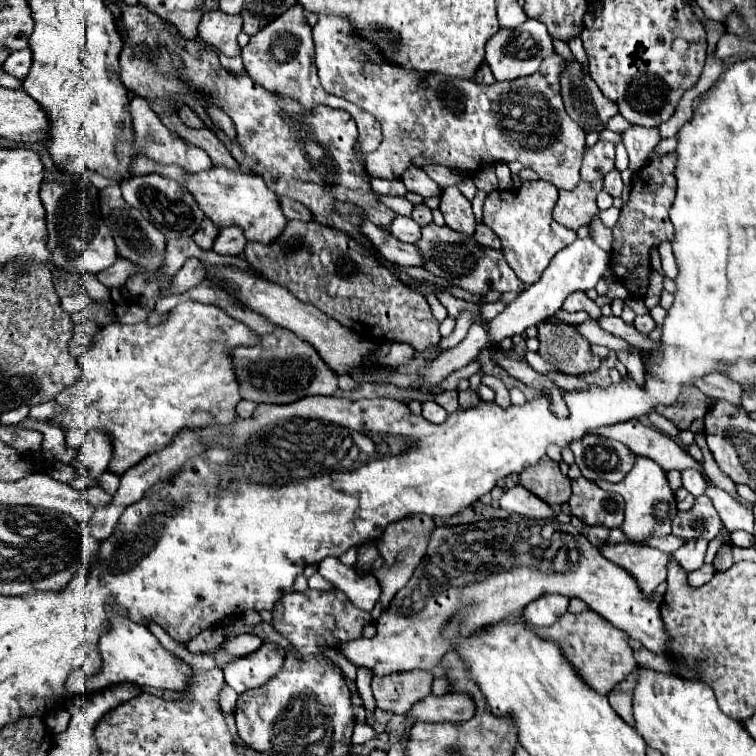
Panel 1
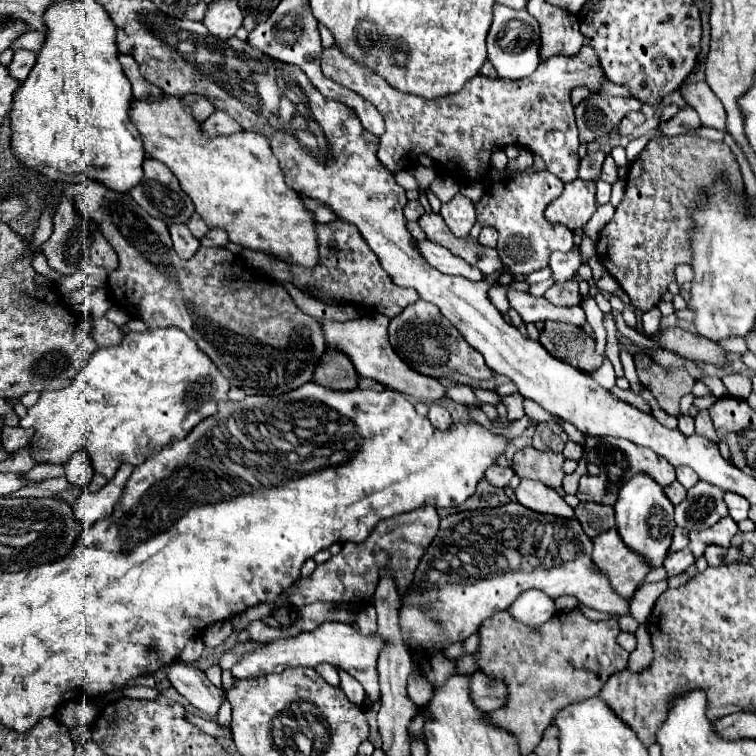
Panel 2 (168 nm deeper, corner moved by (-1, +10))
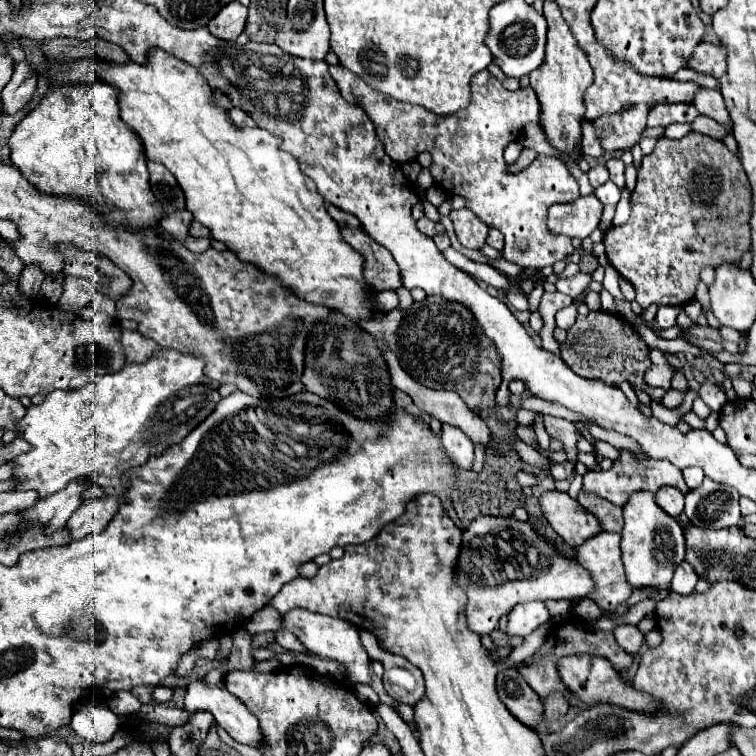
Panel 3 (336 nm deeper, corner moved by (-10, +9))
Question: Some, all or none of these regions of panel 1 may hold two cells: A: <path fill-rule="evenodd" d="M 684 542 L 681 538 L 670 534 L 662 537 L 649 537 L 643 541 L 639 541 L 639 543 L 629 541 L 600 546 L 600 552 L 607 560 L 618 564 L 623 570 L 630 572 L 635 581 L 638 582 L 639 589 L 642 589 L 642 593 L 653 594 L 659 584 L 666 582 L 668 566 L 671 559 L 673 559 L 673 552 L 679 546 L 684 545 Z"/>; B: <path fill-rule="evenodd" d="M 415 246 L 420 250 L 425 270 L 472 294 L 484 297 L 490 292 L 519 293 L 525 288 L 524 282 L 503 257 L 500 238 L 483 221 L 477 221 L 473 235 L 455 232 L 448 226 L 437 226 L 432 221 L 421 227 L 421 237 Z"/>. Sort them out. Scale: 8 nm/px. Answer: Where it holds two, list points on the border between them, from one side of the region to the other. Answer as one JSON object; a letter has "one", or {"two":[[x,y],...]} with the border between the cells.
{"A":{"two":[[638,544],[657,547],[672,555]]},"B":{"two":[[473,235],[473,238],[479,244],[500,249]]}}

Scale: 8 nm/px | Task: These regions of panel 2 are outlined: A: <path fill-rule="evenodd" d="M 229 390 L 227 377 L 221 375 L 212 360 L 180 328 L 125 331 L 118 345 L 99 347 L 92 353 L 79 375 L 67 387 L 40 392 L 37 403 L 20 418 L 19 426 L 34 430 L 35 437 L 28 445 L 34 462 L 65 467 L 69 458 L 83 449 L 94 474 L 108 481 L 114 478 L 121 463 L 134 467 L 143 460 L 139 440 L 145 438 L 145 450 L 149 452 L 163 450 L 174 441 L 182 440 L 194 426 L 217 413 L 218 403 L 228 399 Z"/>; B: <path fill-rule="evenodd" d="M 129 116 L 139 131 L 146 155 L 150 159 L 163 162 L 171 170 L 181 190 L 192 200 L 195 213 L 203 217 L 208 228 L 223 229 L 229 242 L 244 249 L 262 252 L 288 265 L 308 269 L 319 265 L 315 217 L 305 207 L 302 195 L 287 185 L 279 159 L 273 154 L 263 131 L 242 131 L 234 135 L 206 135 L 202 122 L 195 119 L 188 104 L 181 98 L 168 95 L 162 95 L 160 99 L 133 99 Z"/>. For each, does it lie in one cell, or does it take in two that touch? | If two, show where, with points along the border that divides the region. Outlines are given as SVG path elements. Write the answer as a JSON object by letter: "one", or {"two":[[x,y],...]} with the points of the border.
{"A":"one","B":"one"}

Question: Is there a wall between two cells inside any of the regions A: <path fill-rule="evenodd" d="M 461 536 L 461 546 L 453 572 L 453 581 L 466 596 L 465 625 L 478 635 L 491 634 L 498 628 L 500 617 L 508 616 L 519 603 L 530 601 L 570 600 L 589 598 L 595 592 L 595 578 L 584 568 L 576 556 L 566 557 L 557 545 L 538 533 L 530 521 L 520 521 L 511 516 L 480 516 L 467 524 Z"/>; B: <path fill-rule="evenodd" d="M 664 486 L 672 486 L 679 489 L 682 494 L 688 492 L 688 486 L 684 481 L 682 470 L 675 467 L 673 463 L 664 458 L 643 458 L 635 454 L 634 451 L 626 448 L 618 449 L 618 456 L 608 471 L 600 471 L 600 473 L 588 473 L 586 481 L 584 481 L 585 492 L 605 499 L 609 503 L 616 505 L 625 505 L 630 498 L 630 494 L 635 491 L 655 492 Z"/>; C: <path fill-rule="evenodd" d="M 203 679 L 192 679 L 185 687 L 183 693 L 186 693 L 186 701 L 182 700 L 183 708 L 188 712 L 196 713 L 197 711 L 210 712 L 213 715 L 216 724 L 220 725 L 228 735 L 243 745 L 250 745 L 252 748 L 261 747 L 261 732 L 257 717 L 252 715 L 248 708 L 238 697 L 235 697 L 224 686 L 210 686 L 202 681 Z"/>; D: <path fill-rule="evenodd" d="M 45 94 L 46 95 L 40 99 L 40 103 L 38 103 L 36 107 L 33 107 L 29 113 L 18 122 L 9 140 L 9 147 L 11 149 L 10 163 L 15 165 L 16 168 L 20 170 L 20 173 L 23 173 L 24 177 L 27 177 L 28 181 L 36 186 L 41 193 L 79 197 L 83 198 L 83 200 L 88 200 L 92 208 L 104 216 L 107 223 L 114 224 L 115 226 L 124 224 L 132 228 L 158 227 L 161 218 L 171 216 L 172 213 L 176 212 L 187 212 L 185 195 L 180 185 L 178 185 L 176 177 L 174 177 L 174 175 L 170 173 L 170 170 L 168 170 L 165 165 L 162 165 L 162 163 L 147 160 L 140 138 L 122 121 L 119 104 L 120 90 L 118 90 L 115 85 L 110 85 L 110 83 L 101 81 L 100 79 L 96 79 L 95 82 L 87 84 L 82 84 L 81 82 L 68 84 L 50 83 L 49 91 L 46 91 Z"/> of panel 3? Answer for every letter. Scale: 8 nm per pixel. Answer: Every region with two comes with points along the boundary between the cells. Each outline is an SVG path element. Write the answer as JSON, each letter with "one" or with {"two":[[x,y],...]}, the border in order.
{"A":"one","B":"one","C":"one","D":{"two":[[147,160],[146,167],[149,173],[150,190],[160,206],[161,217]]}}

